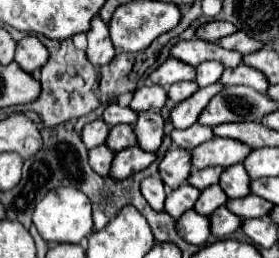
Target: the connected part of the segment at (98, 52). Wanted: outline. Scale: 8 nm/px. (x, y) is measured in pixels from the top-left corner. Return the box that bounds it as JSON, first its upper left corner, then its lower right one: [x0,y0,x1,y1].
[87,17,115,65]

